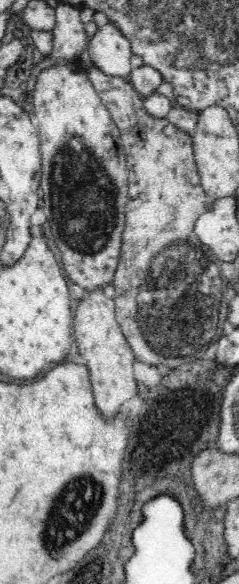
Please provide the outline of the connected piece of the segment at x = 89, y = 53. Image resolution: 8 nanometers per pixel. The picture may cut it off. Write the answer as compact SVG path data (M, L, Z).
M109 20L98 28L88 39L85 51L87 64L99 66L105 74L111 76L129 77L131 57L133 57L131 42L115 22Z

